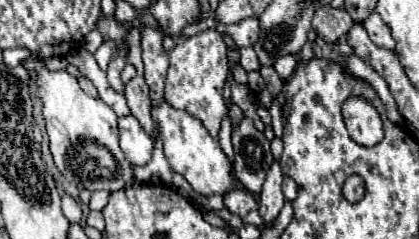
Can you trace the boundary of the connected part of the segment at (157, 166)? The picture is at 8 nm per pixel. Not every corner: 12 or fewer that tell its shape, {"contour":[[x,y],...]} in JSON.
{"contour":[[154,123],[152,161],[134,167],[136,181],[170,185],[172,169]]}

